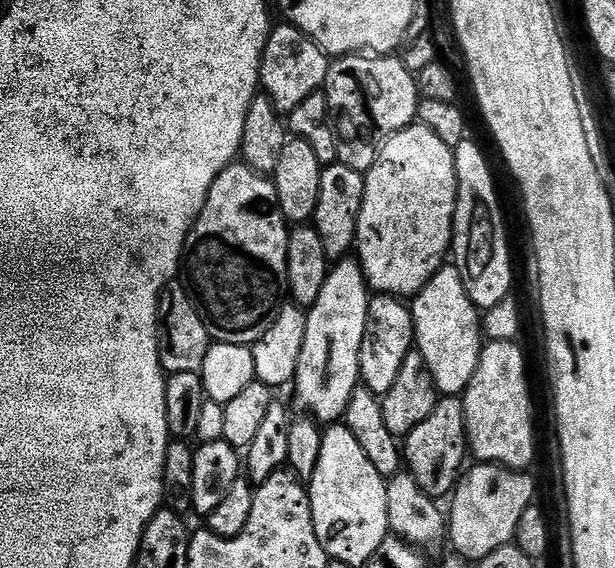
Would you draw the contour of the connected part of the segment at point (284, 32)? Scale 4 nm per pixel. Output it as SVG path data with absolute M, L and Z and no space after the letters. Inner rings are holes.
M284 22L281 25L281 28L273 27L269 31L264 57L260 60L260 88L280 113L287 114L294 111L300 103L306 102L310 94L325 87L330 57L293 24Z

